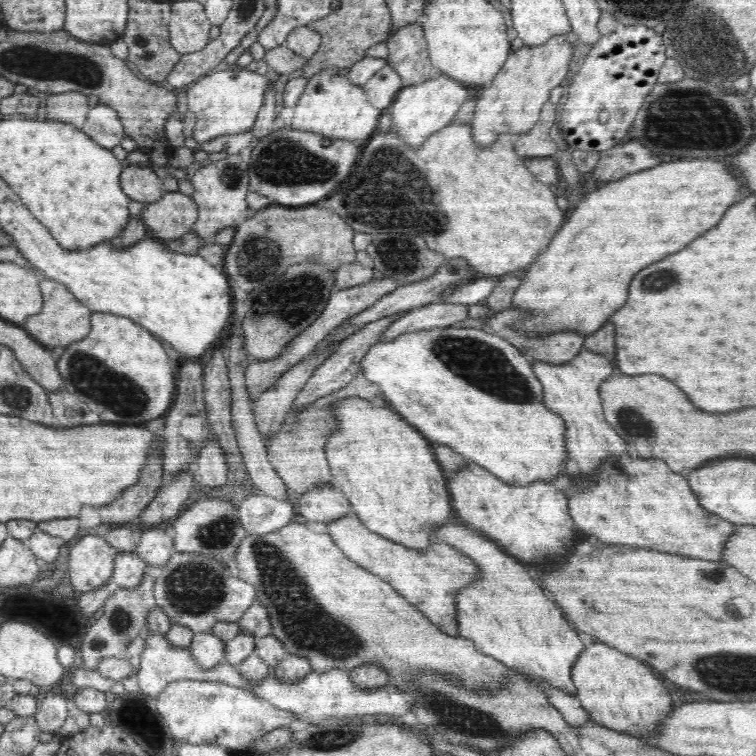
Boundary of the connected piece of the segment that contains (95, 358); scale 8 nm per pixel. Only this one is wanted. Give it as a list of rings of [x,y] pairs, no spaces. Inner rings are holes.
[[[93,312],[91,329],[81,341],[65,346],[57,369],[64,381],[63,389],[86,403],[102,422],[116,422],[120,426],[136,426],[158,417],[164,417],[174,400],[179,358],[171,353],[159,337],[147,331],[140,323],[117,314]]]

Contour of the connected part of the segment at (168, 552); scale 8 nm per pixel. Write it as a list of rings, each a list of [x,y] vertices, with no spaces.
[[[150,527],[150,529],[141,529],[135,552],[147,566],[161,565],[170,560],[175,551],[173,544],[174,539],[166,533],[165,528]]]

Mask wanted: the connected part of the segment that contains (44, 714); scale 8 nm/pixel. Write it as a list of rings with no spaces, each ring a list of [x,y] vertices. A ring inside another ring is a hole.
[[[50,693],[50,696],[43,698],[35,714],[40,732],[58,733],[72,705],[73,700],[62,694]]]

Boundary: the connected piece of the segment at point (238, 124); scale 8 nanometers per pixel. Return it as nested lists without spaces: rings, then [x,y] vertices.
[[[242,68],[217,72],[212,70],[194,81],[185,92],[188,96],[188,110],[196,115],[194,140],[203,143],[226,134],[244,134],[246,130],[253,130],[269,79],[269,75]]]

